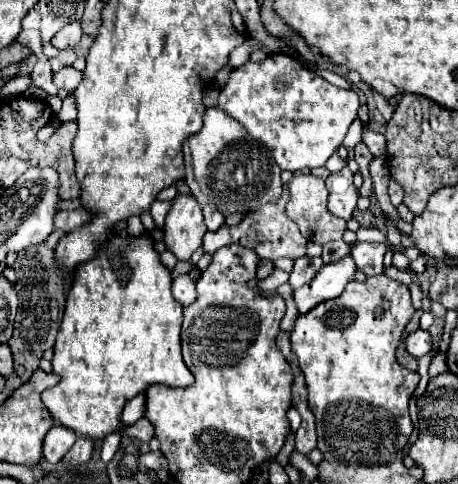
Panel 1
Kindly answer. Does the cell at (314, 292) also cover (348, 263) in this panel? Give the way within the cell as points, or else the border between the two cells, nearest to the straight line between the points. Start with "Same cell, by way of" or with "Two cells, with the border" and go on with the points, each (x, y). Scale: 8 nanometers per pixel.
Same cell, by way of (328, 288)

